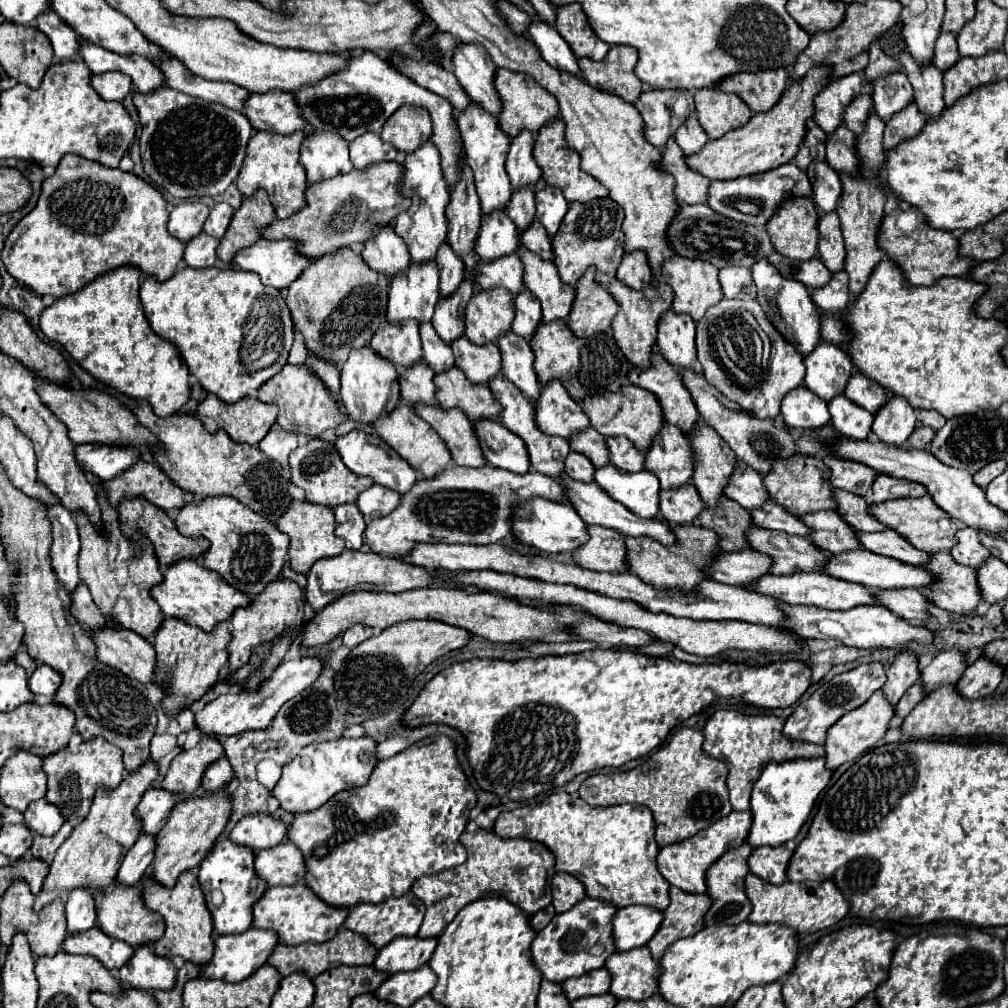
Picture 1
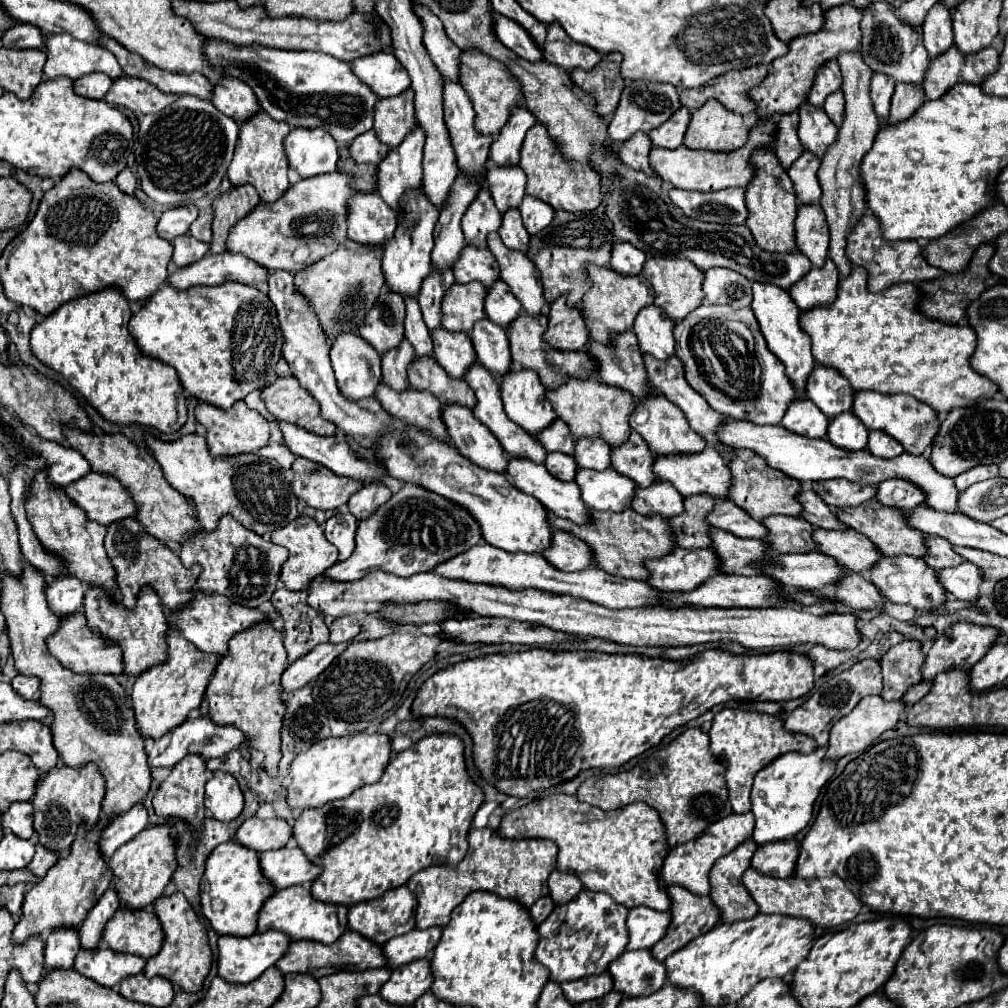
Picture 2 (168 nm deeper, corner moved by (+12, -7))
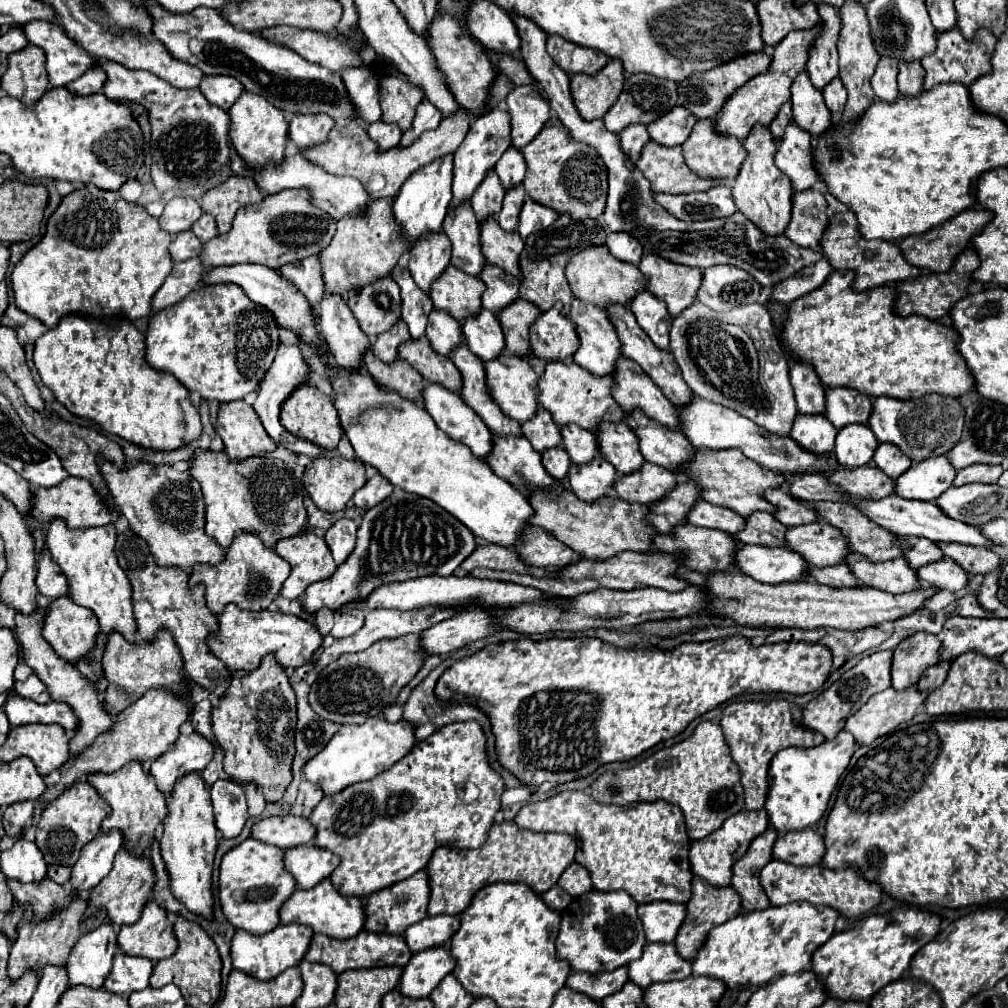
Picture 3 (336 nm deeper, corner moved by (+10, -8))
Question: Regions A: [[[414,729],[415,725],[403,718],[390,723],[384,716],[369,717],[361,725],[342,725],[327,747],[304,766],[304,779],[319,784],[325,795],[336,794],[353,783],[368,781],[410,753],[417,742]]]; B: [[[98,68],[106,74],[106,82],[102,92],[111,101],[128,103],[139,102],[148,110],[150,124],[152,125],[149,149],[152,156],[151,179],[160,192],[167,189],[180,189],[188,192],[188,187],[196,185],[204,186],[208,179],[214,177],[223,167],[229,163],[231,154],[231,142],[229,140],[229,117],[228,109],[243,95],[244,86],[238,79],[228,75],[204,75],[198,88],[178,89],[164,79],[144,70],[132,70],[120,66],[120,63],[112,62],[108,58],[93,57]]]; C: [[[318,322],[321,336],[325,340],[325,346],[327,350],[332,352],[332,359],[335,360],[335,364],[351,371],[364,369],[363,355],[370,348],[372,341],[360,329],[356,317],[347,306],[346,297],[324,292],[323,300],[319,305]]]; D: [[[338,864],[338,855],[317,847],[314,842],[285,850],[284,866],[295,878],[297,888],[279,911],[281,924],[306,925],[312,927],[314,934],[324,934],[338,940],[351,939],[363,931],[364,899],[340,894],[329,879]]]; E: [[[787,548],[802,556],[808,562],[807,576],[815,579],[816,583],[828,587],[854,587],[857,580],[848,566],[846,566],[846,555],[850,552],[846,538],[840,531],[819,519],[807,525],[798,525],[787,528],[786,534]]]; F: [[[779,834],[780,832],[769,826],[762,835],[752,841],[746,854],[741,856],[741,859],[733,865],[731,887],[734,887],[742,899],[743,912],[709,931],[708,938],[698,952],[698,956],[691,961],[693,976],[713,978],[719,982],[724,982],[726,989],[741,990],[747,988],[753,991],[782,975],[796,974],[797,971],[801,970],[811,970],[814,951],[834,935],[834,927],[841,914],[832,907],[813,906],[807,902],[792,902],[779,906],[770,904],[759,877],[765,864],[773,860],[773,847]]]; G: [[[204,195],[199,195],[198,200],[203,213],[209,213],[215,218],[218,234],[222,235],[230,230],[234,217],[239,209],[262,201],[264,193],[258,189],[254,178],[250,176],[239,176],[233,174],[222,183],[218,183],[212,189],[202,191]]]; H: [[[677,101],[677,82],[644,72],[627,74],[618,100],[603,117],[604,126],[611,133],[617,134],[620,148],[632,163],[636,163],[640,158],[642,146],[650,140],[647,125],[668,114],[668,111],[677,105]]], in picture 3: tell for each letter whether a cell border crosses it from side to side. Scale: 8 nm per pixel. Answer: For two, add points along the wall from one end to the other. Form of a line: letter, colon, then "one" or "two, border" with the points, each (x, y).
A: one
B: two, border (196, 88), (209, 102), (219, 106), (226, 112)
C: one
D: two, border (328, 878), (323, 878), (310, 888), (297, 888)
E: two, border (845, 563), (839, 562), (828, 566), (809, 566)
F: two, border (771, 904), (763, 909), (743, 912)
G: one
H: two, border (646, 126), (640, 123), (632, 123), (617, 134)

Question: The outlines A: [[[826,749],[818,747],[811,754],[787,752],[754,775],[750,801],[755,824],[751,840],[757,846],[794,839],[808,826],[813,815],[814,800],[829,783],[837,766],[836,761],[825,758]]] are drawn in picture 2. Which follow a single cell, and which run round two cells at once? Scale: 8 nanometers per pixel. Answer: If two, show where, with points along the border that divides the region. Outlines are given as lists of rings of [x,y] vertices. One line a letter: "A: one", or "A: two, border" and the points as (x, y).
A: one

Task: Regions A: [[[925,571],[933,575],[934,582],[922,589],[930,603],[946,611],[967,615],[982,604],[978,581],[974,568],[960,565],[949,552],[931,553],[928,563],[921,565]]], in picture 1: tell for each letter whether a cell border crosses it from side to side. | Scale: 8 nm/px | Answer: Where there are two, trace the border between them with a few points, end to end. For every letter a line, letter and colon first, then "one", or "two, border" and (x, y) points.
A: one

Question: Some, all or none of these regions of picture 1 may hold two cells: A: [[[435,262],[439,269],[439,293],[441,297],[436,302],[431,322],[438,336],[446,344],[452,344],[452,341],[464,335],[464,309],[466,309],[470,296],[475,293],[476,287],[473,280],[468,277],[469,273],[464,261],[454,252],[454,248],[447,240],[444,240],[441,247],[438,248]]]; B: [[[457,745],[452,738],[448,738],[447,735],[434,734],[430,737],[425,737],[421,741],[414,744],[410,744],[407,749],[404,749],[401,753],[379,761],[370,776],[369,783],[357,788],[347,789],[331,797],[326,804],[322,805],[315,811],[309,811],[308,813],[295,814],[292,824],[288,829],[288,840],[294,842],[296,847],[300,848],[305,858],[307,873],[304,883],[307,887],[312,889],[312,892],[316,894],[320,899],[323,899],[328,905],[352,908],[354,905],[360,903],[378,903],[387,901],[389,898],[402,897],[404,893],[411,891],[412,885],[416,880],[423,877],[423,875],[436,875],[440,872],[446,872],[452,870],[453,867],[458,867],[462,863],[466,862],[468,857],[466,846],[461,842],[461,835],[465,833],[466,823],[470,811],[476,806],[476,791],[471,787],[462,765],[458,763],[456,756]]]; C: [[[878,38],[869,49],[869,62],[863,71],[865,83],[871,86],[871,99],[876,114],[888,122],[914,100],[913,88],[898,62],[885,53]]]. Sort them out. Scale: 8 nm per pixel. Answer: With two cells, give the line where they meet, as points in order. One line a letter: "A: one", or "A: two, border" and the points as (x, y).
A: two, border (467, 277), (454, 290), (441, 296)
B: one
C: two, border (900, 71), (886, 72), (871, 86)

